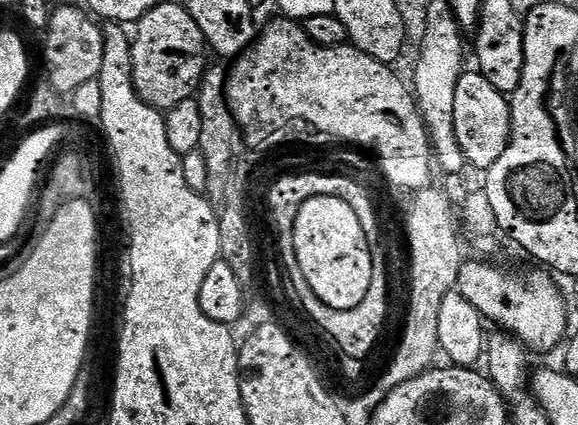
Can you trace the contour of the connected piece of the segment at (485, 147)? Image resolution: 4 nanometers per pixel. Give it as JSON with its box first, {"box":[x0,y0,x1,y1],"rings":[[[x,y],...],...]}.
{"box":[454,71,512,169],"rings":[[[465,71],[458,79],[458,91],[454,91],[454,135],[458,135],[458,147],[462,147],[465,162],[489,169],[502,159],[508,140],[512,138],[512,106],[509,98],[498,91],[490,80],[479,71]]]}

